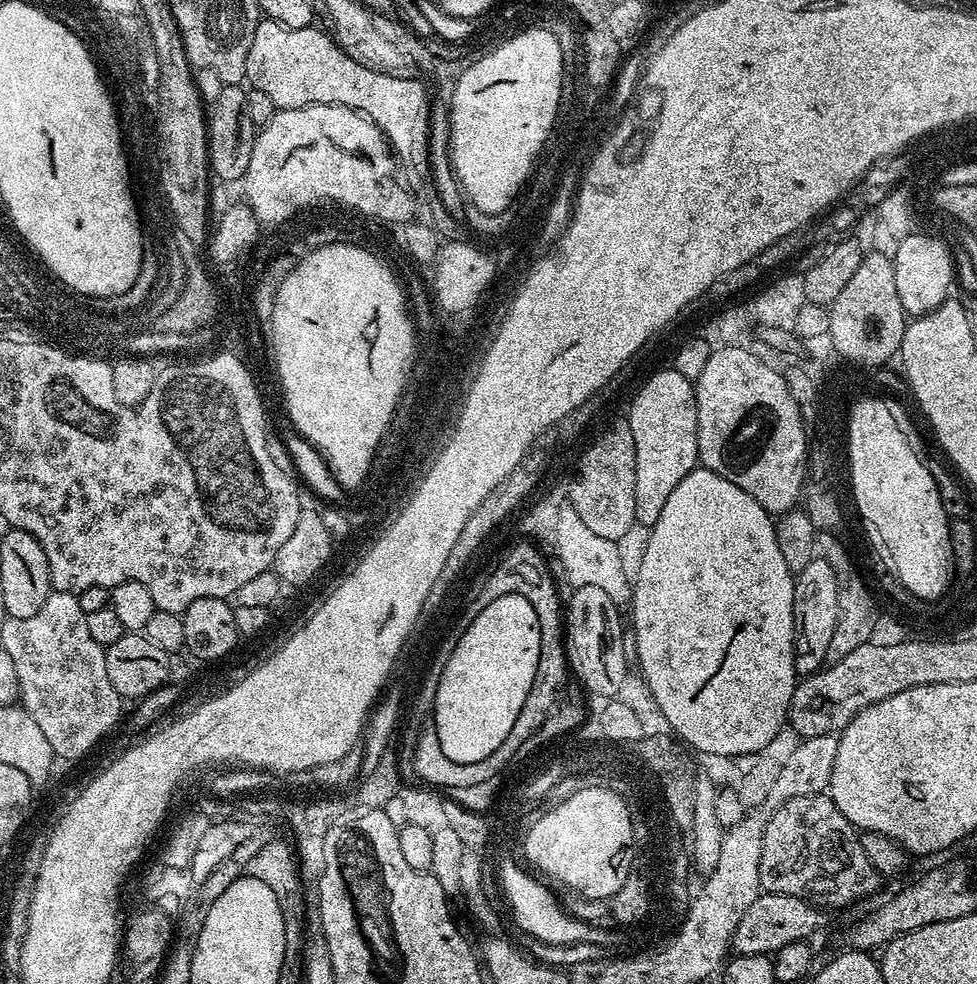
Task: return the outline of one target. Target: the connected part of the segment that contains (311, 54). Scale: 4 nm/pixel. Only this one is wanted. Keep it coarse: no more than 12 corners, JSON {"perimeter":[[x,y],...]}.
{"perimeter":[[264,18],[246,80],[277,109],[341,104],[428,167],[419,80],[375,73],[327,31]]}

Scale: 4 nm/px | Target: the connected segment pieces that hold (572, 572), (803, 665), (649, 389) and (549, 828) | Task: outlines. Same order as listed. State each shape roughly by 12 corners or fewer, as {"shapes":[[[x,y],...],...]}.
{"shapes":[[[561,513],[561,559],[573,589],[598,586],[617,606],[631,601],[621,545]],[[831,563],[794,579],[796,674],[819,672],[837,625]],[[668,366],[631,397],[634,514],[658,522],[698,467],[693,381]],[[575,789],[525,840],[525,861],[607,901],[634,859],[632,813]]]}

